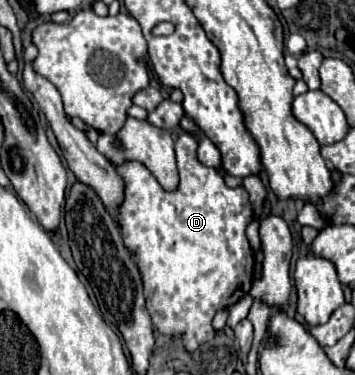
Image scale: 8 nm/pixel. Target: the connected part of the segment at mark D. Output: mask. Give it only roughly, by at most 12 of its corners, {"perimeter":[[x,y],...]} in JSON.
{"perimeter":[[175,141],[181,183],[117,167],[159,333],[195,351],[253,283],[249,193]]}

